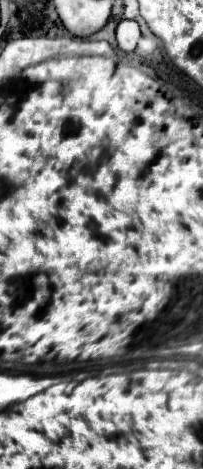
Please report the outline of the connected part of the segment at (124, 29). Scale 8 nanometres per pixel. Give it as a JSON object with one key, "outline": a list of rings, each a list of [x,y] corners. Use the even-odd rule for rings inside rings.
{"outline":[[[121,20],[117,26],[117,46],[123,52],[133,52],[137,46],[137,40],[141,38],[139,24],[135,20]]]}

